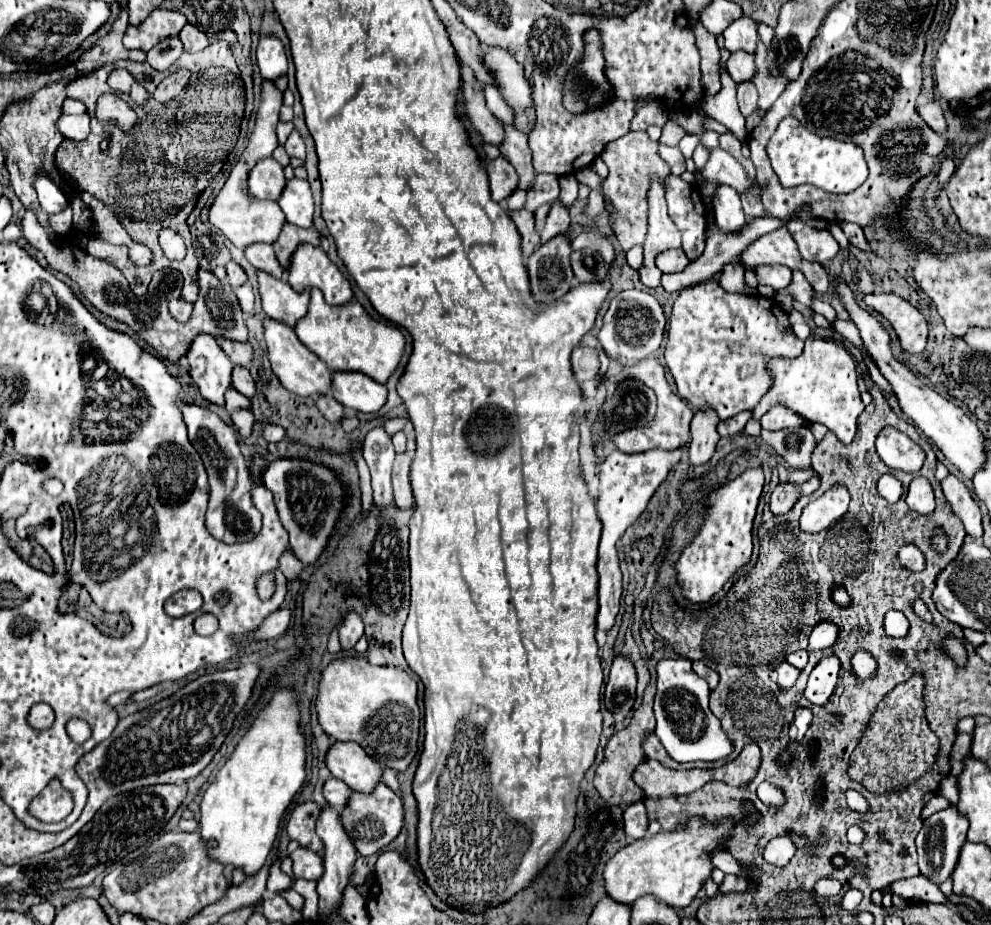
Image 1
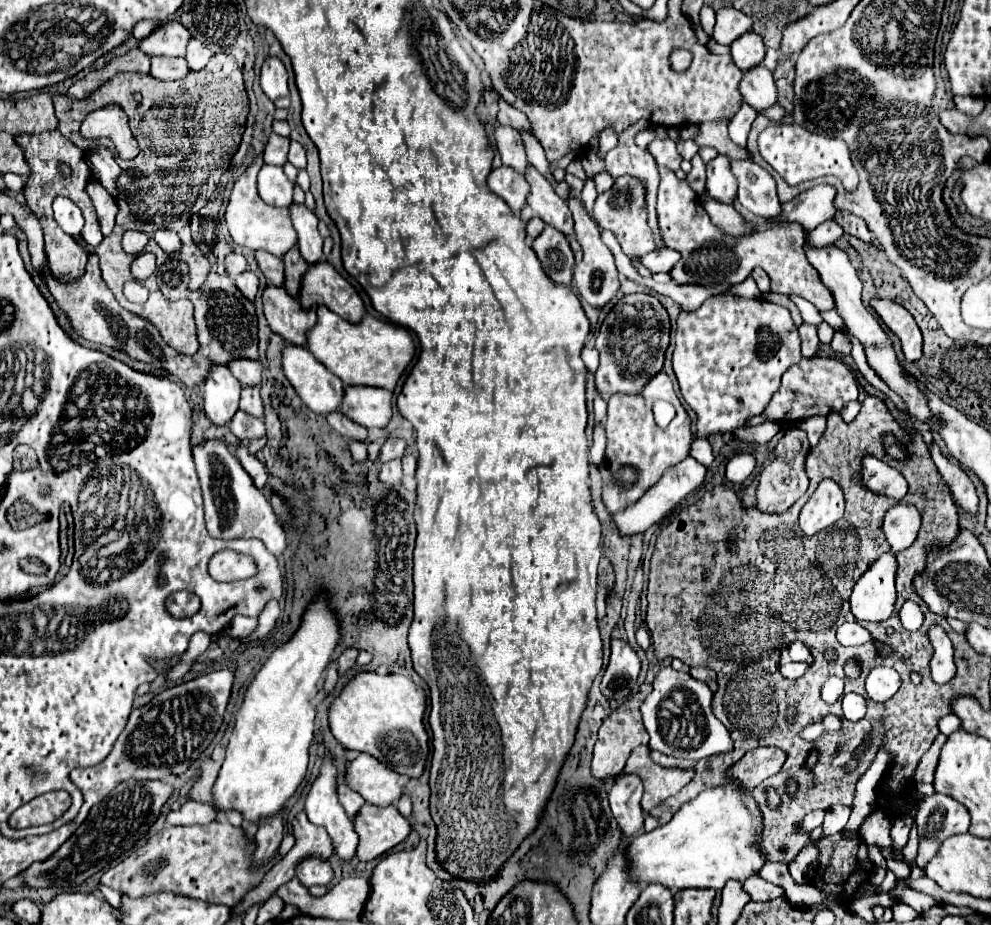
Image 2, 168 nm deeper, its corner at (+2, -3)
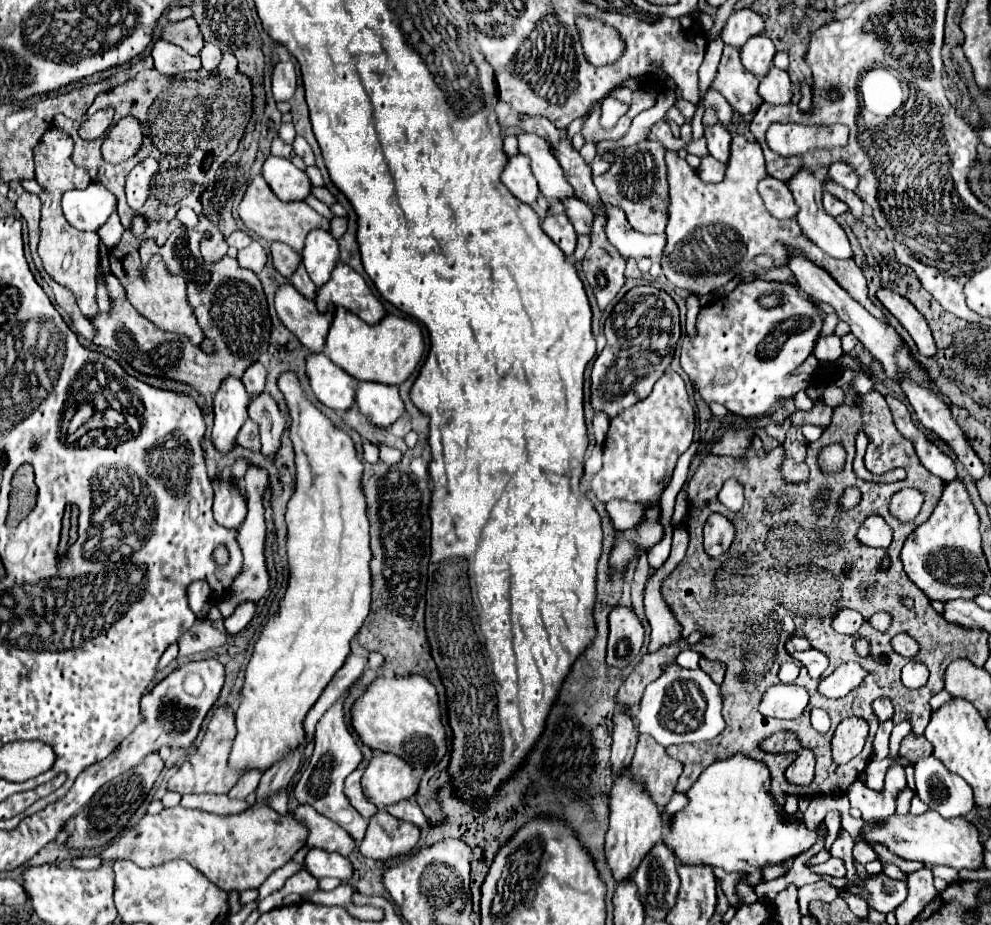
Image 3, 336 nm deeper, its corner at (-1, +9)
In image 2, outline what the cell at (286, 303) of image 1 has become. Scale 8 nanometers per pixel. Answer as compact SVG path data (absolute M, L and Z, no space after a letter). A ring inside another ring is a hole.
M268 286L262 294L264 316L272 332L282 336L288 344L306 346L306 332L316 324L316 310L306 312L296 298L290 298L284 288Z

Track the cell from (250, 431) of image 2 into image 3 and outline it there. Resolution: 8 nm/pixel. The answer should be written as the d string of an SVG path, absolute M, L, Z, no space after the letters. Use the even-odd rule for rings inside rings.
M251 418L245 420L245 424L241 426L239 434L237 434L237 444L249 448L249 450L259 450L261 442L259 442L259 424L255 424Z

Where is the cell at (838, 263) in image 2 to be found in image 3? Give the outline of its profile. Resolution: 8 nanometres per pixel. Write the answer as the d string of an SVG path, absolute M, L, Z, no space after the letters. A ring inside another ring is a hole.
M799 170L791 182L787 184L793 198L795 198L795 204L799 206L799 212L797 212L797 222L801 226L801 232L813 242L817 244L825 254L829 254L831 258L837 258L837 260L851 260L853 258L853 250L851 250L851 244L849 244L849 238L845 234L845 230L835 222L835 218L829 218L823 210L823 202L821 202L821 196L823 196L823 184L821 184L821 176L815 174L815 172L809 172L809 170Z

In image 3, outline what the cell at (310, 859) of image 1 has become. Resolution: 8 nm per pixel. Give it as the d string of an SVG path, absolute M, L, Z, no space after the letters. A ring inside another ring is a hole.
M311 848L305 856L305 868L319 880L325 876L333 876L339 880L349 880L353 874L353 866L351 862L341 856L341 854L333 854L333 852L325 852L325 850L317 850Z

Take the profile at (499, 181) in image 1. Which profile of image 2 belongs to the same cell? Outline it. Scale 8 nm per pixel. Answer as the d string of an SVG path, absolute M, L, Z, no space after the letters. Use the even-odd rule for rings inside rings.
M500 166L492 170L488 176L488 186L518 214L524 208L526 198L530 194L530 184L526 182L526 178L510 166Z

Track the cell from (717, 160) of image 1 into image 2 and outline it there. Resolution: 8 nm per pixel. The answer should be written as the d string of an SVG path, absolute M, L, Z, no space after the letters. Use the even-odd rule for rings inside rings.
M748 158L732 160L732 170L738 178L738 200L744 208L764 218L780 216L782 210L776 194L776 184L764 168Z

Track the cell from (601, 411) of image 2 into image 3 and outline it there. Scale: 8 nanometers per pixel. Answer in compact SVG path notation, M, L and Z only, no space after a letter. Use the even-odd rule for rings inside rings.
M595 414L595 418L593 418L593 432L595 432L597 444L603 444L607 430L609 430L609 416L607 414Z

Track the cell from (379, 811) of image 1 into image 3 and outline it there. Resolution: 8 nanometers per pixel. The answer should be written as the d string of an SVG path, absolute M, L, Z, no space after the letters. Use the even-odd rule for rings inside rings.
M379 810L369 820L365 838L359 846L359 852L365 858L389 860L399 854L407 854L419 840L419 826L413 822L399 820L387 810Z

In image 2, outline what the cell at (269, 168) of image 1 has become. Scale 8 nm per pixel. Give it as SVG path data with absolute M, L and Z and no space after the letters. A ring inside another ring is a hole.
M264 164L258 172L258 194L270 206L290 206L292 204L294 182L286 178L282 168Z

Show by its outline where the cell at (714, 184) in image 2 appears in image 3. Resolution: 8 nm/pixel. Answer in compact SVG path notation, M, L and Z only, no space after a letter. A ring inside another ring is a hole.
M717 122L713 128L705 130L705 138L707 138L709 154L717 158L719 162L727 164L729 162L729 142L731 142L731 134L727 132L727 128Z

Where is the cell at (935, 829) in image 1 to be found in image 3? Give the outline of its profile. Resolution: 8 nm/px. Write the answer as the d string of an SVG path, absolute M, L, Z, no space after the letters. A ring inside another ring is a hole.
M935 756L915 764L915 782L915 792L921 802L925 802L929 810L937 810L943 818L967 816L975 808L969 784L949 772Z

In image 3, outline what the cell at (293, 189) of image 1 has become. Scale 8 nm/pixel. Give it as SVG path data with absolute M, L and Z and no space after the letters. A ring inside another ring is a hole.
M311 230L303 248L303 264L309 272L309 278L321 286L329 280L331 270L339 262L337 240L327 230Z

